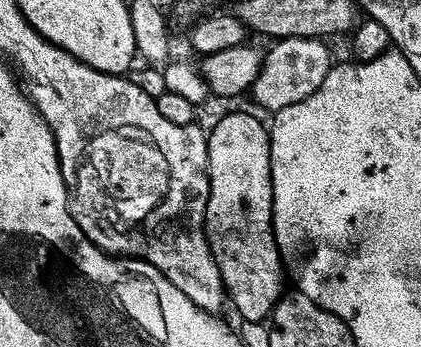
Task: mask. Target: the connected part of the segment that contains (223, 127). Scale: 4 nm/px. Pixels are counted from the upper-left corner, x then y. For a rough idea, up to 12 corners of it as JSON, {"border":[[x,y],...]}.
{"border":[[208,132],[209,214],[228,302],[249,323],[283,294],[269,132]]}

